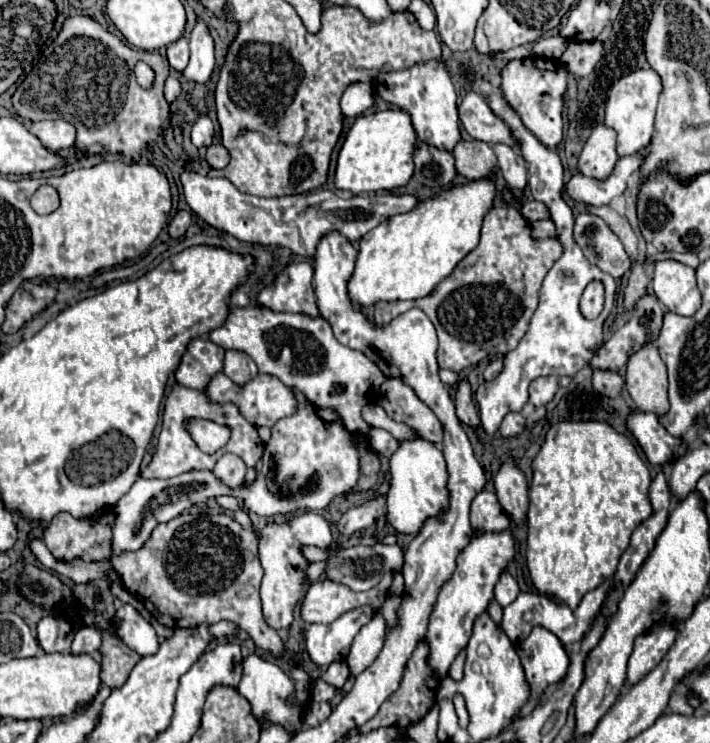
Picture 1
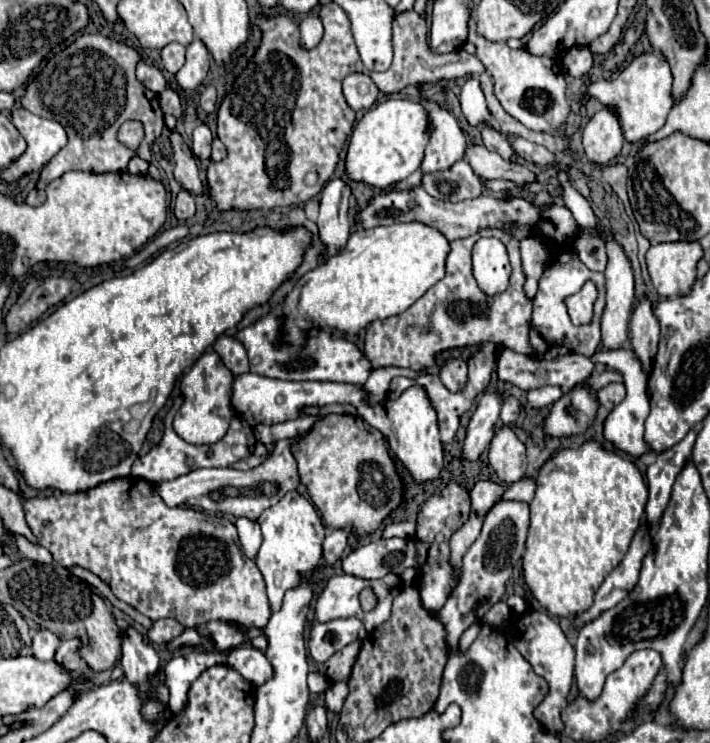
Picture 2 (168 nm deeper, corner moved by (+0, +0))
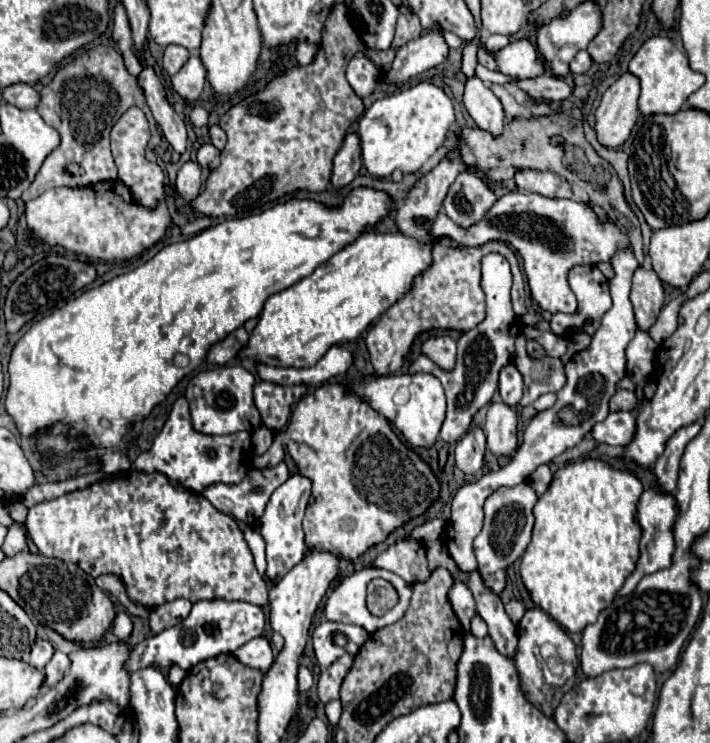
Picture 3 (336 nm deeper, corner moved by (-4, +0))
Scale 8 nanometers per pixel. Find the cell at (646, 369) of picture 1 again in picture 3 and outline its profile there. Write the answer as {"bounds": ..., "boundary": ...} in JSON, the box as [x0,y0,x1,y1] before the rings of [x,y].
{"bounds":[630,266,664,330],"boundary":[[[640,266],[634,272],[630,300],[634,306],[638,328],[650,330],[664,306],[664,284],[654,270],[644,270]]]}

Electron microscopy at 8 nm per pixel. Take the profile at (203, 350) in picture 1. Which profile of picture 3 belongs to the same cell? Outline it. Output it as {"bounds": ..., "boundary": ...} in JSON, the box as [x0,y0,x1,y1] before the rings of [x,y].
{"bounds":[186,364,262,434],"boundary":[[[228,364],[216,370],[208,370],[202,374],[196,374],[188,388],[186,388],[186,400],[190,402],[190,414],[194,428],[202,434],[234,434],[240,430],[256,432],[262,426],[258,408],[254,406],[254,390],[256,378],[240,364]]]}

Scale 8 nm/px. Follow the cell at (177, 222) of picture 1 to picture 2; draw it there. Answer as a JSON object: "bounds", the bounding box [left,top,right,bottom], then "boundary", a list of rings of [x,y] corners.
{"bounds":[174,190,196,222],"boundary":[[[180,190],[180,194],[176,196],[176,204],[174,204],[174,214],[178,218],[178,222],[186,222],[194,216],[196,212],[196,204],[194,204],[194,196],[186,190]]]}

